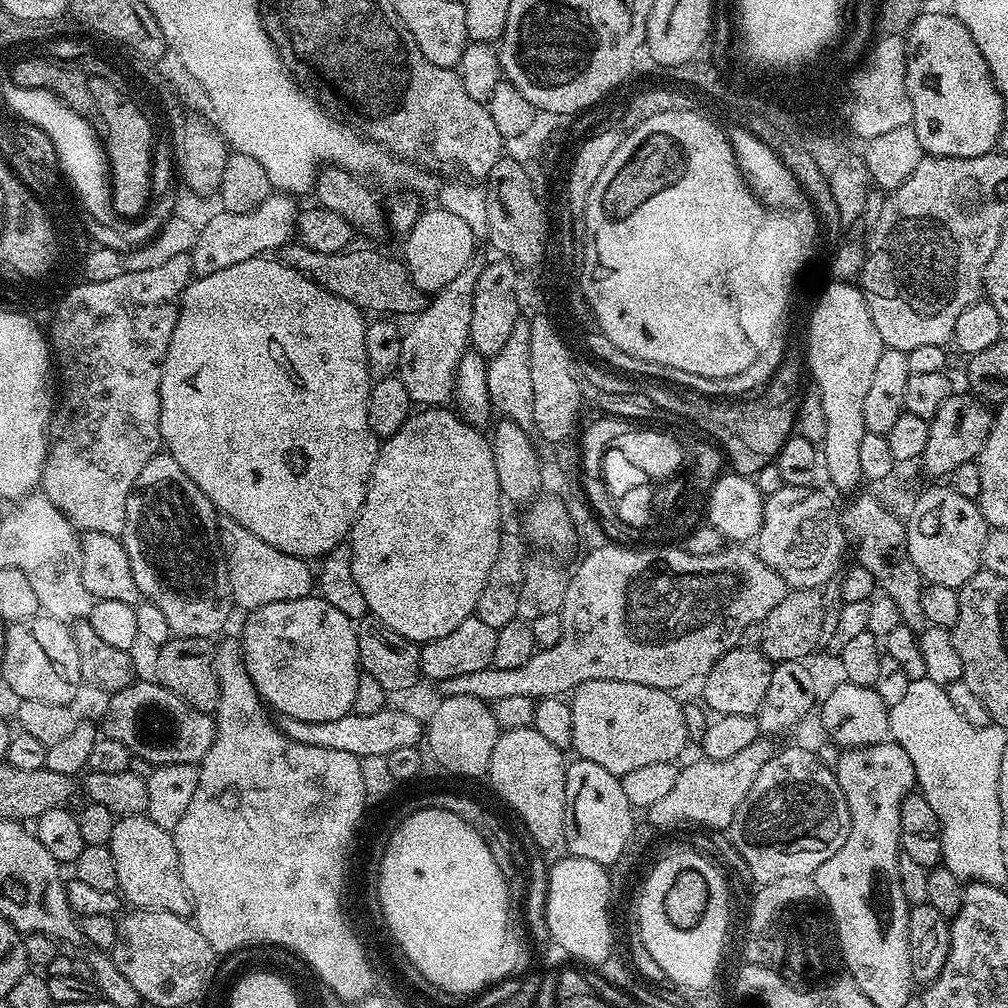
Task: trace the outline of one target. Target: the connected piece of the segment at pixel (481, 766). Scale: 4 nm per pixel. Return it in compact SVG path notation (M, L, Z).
M446 696L426 720L426 744L432 756L456 776L487 777L490 754L494 754L494 742L498 742L501 729L494 718L489 701L465 696Z

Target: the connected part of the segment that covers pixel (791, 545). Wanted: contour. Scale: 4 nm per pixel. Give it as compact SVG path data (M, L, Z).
M785 484L778 494L770 494L764 501L762 526L754 541L754 551L792 590L823 589L841 571L840 558L846 543L841 513L832 505L831 498L818 489Z

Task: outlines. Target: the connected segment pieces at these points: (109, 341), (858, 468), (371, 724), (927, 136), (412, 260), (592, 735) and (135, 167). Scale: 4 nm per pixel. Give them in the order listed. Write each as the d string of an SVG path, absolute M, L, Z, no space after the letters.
M187 252L177 254L176 257L170 258L170 262L162 262L162 266L154 266L154 270L134 270L129 272L125 270L122 274L118 274L118 278L113 278L107 282L79 282L60 300L60 305L56 308L56 317L52 320L52 332L50 331L50 352L54 357L54 368L60 371L60 396L58 392L58 403L55 405L52 413L52 419L48 421L48 457L44 459L44 472L40 476L40 484L42 485L42 493L58 508L62 515L68 519L74 529L81 533L97 532L98 534L110 534L117 538L123 537L124 527L126 526L126 502L132 493L134 482L138 482L138 474L142 474L142 466L146 466L146 462L150 462L150 458L154 458L157 452L161 451L162 441L160 438L160 383L162 382L162 366L166 358L166 350L170 346L170 338L174 334L174 326L180 317L180 300L184 296L184 291L188 289L189 284L194 279L192 270L192 258Z
M832 282L832 285L825 290L820 296L820 301L816 304L816 309L812 312L812 321L808 324L808 360L806 356L806 368L813 376L814 386L819 390L820 397L822 398L822 411L826 414L826 438L824 439L822 445L822 468L826 473L828 472L828 480L837 488L840 492L848 492L851 488L856 488L859 484L862 484L862 465L859 461L860 443L864 437L864 423L862 422L862 409L864 404L864 399L866 398L866 393L870 387L870 381L874 375L874 369L878 362L878 358L882 358L885 347L882 342L882 338L878 334L878 326L874 326L874 318L870 316L870 306L866 302L864 293L860 291L859 287L852 282Z
M395 706L378 710L378 714L358 714L351 711L342 718L334 718L331 722L302 722L298 718L280 716L278 723L287 736L294 738L294 742L302 742L302 746L322 746L322 750L342 750L345 754L354 754L361 758L367 756L387 758L390 754L394 754L394 750L402 750L406 746L417 747L422 740L422 720Z
M925 10L906 33L908 61L906 62L906 90L912 107L911 126L921 143L921 150L929 156L974 158L981 152L997 147L996 139L1006 119L1005 97L1001 96L986 66L986 58L978 50L970 30L954 14Z
M433 206L425 207L421 211L412 229L407 232L405 240L408 241L404 244L402 259L414 278L414 286L429 294L435 294L450 286L450 282L454 282L454 278L458 278L458 274L462 274L462 270L466 270L466 266L473 263L475 256L472 255L476 252L478 236L470 230L459 212Z
M591 680L582 682L571 693L570 705L573 714L573 738L571 751L582 760L598 762L602 770L610 770L615 776L625 776L630 770L651 766L654 762L676 762L690 741L683 721L681 701L676 701L671 691L642 686L638 682L614 682Z
M92 80L92 92L96 92L94 106L98 106L102 122L106 122L102 143L104 154L108 157L112 203L118 215L125 218L139 217L149 207L154 196L148 172L148 124L144 124L144 116L140 116L139 110L132 108L132 104L124 100L124 95L116 92L116 88L108 88L104 80Z

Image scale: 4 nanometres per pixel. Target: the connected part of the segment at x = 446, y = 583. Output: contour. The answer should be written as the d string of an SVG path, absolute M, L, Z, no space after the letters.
M428 406L423 410L413 411L406 423L381 443L380 452L376 455L376 465L366 490L366 498L362 502L362 510L350 533L354 578L366 598L369 613L382 622L386 622L390 630L398 630L402 638L413 640L415 644L422 645L434 638L443 638L445 634L450 634L450 630L456 629L462 622L466 622L468 616L475 613L478 598L482 594L482 586L486 586L486 574L490 574L490 566L494 566L494 554L498 554L498 542L502 531L502 525L500 525L502 497L498 486L498 470L494 470L492 441L485 433L483 436L480 432L483 431L477 425L468 423L463 416L448 406Z

